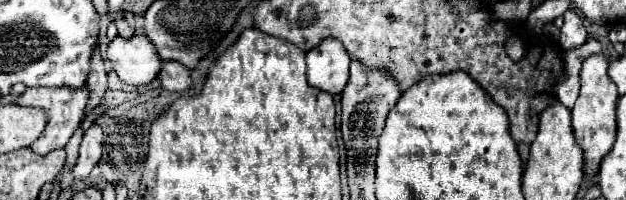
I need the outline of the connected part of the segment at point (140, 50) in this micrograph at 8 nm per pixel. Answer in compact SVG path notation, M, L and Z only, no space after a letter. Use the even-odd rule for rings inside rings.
M145 35L113 39L107 47L107 59L113 63L117 75L135 87L153 83L163 63L155 45Z

